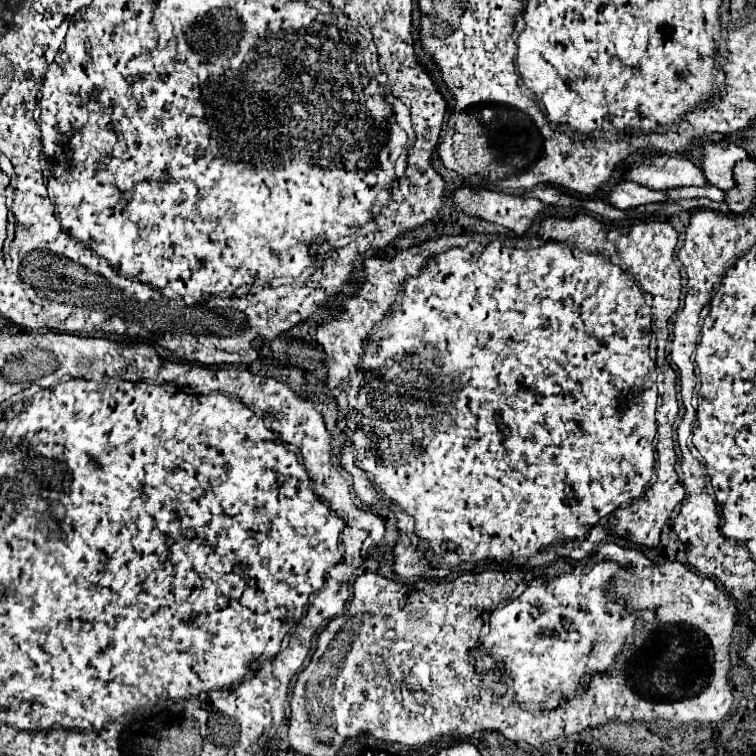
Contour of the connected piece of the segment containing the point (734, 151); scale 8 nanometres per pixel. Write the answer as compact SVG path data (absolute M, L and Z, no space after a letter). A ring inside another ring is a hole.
M705 140L701 144L699 166L705 168L705 180L709 184L721 190L731 190L735 186L733 166L743 158L749 158L749 156L741 146L735 146L729 142Z

